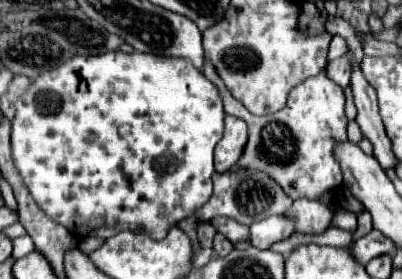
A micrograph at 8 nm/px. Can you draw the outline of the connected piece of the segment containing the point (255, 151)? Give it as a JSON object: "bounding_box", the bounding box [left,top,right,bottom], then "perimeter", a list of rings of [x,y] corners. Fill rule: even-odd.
{"bounding_box":[203,62,347,200],"perimeter":[[[211,62],[203,64],[203,74],[219,88],[225,112],[243,118],[249,126],[249,142],[237,166],[265,170],[271,178],[277,178],[277,182],[285,186],[293,200],[317,200],[325,190],[337,190],[343,184],[341,168],[333,158],[333,144],[335,140],[347,140],[345,94],[341,86],[327,78],[325,70],[321,70],[317,76],[305,78],[299,86],[295,86],[287,96],[287,104],[269,116],[255,116],[245,110],[245,106],[231,96]]]}

